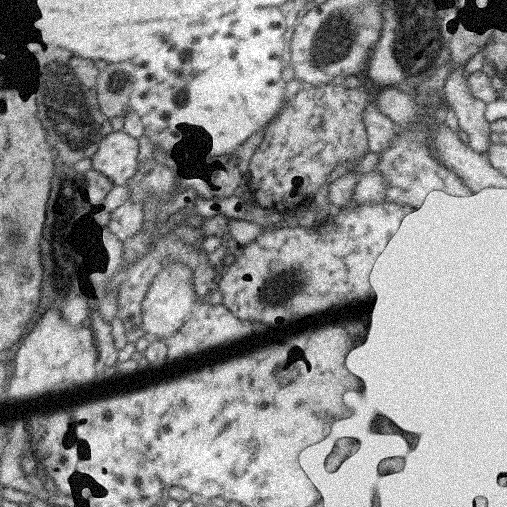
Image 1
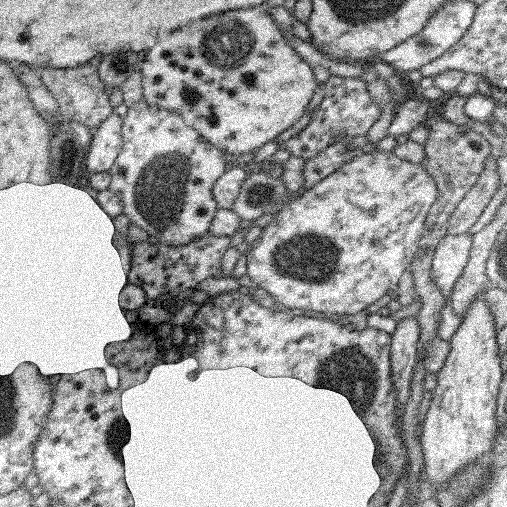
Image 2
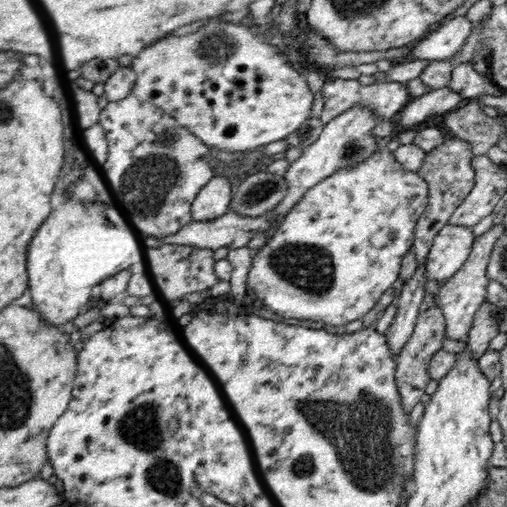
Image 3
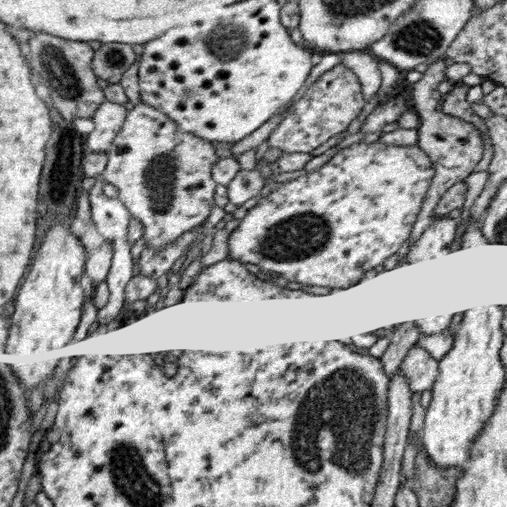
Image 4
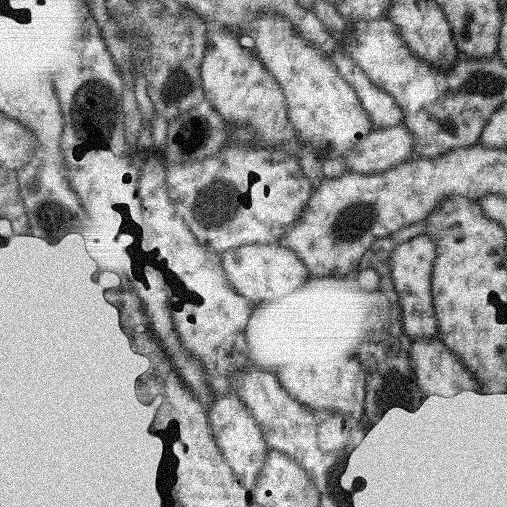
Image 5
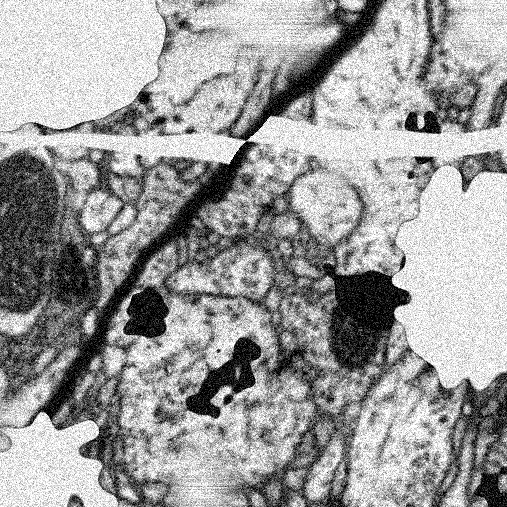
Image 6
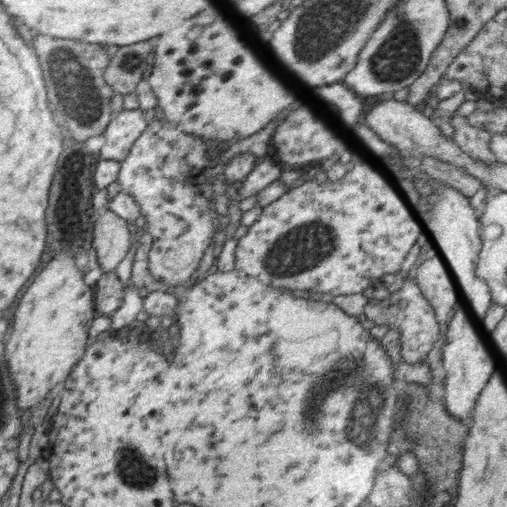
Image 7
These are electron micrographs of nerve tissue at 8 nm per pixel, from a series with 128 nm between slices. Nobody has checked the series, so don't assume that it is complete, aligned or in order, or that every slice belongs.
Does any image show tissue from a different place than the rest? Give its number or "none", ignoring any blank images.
5

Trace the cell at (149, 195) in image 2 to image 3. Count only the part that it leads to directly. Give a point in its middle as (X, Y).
(155, 170)

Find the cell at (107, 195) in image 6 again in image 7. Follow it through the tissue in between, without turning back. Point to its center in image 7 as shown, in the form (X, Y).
(111, 234)

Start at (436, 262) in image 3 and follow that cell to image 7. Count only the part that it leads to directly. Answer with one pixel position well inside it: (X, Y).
(438, 278)

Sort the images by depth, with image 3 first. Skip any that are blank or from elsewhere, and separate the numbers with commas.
3, 2, 4, 7, 1, 6

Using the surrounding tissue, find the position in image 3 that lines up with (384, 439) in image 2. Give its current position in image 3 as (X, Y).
(371, 445)

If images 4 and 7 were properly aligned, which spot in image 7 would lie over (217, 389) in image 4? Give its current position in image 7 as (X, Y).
(224, 365)

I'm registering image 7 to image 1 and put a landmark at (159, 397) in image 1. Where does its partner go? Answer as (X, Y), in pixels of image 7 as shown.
(172, 420)

